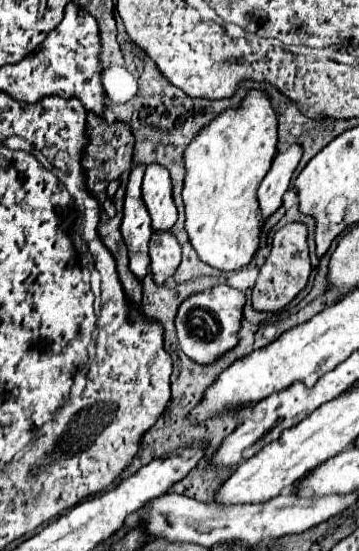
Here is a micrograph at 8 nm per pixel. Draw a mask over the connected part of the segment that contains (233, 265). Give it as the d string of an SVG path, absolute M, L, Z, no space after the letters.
M248 90L236 108L224 110L206 124L184 150L186 232L206 264L228 272L244 268L260 246L262 214L256 188L272 166L278 144L278 120L270 94Z

